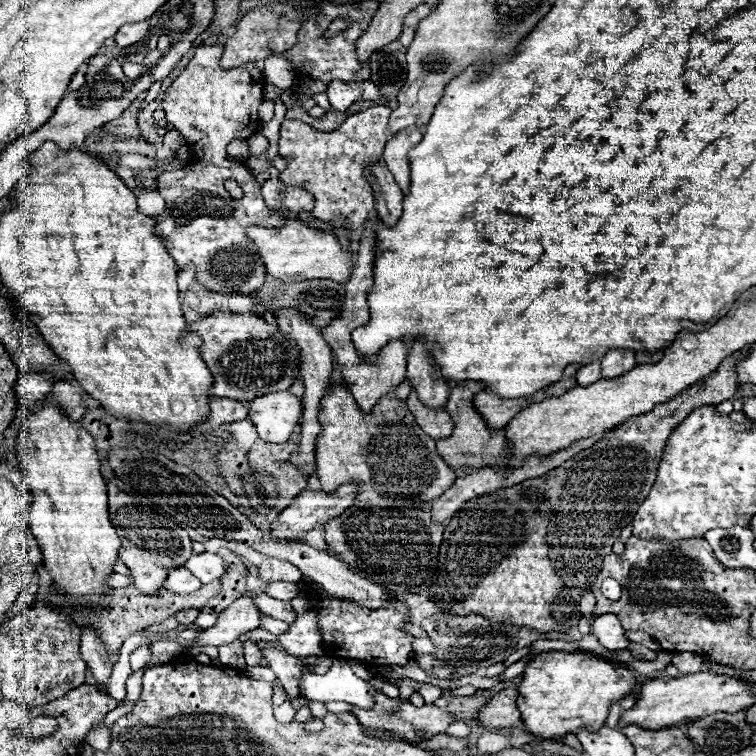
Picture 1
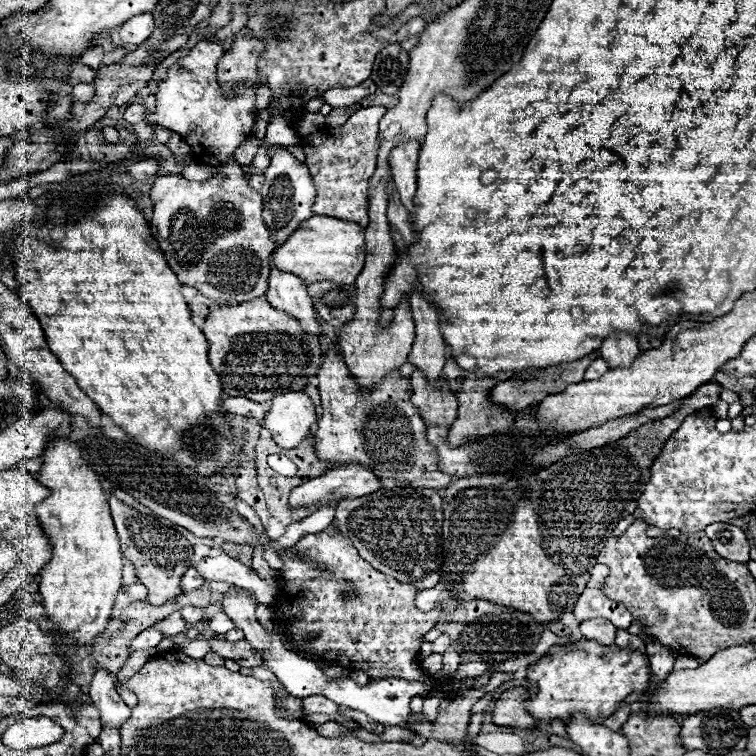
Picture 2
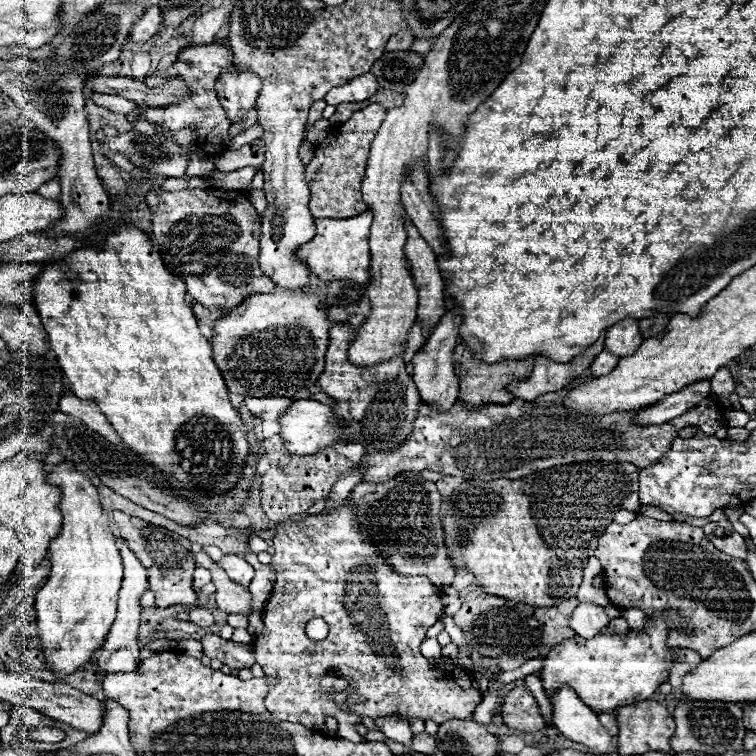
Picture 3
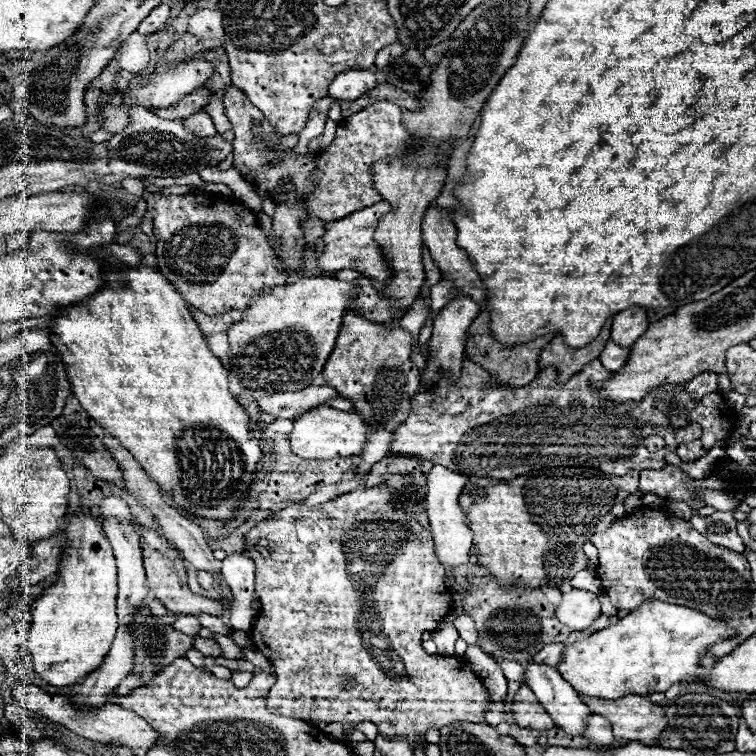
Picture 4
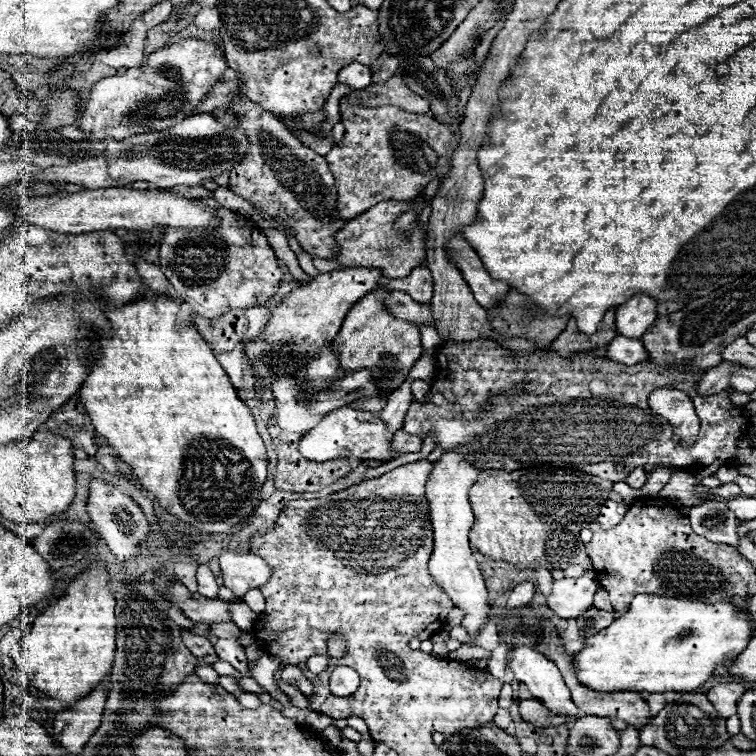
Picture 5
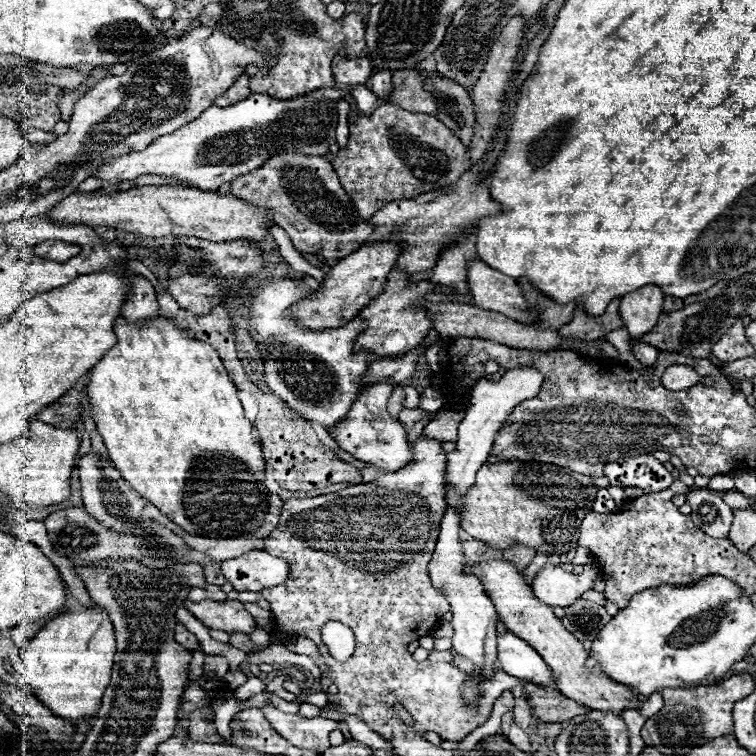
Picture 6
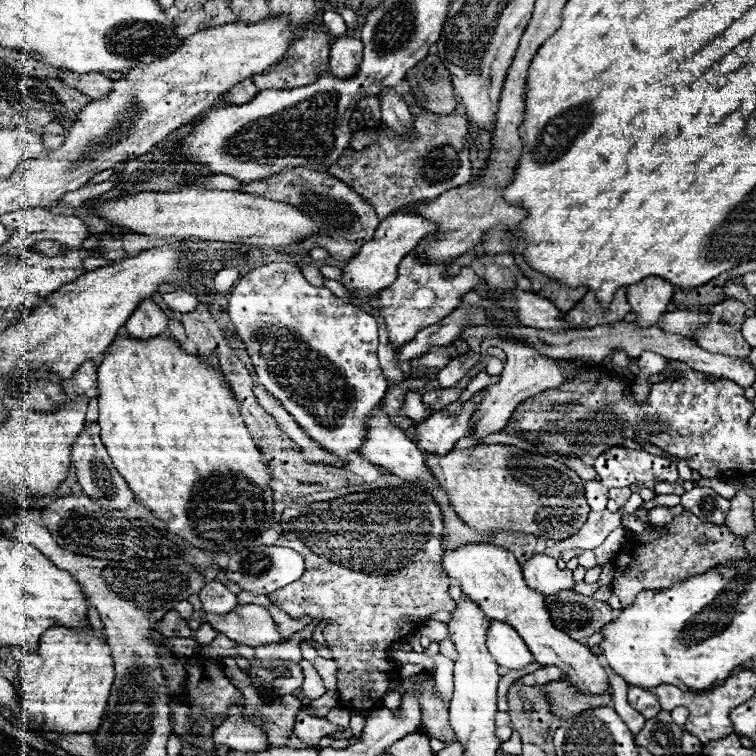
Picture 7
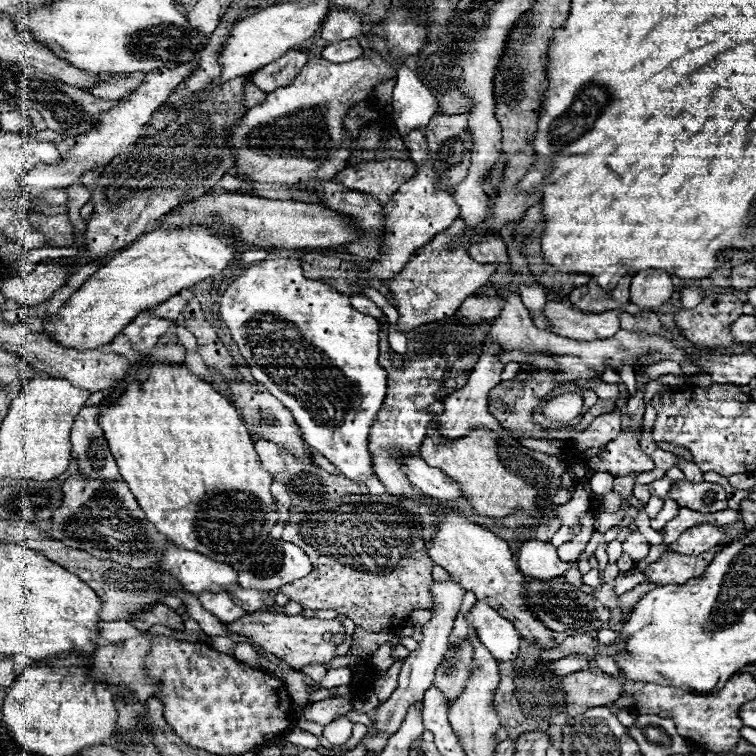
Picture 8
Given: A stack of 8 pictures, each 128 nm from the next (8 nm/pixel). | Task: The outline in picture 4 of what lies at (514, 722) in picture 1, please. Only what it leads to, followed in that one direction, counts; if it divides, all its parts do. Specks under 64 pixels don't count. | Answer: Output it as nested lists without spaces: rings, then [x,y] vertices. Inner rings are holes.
[[[520,686],[518,698],[522,698],[522,700],[520,702],[514,702],[510,706],[510,710],[514,714],[514,722],[520,728],[548,730],[548,728],[554,728],[556,726],[552,722],[552,718],[546,714],[546,710],[540,706],[540,702],[536,702],[536,698],[534,698],[532,690],[528,690],[528,686]]]

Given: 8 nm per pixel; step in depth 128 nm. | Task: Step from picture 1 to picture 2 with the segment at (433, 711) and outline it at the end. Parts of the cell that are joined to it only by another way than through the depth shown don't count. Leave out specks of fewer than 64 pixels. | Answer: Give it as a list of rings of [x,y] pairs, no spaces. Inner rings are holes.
[[[494,672],[490,676],[488,684],[484,684],[482,688],[452,692],[438,706],[438,716],[434,720],[428,720],[422,712],[410,714],[406,728],[420,736],[436,738],[436,740],[442,740],[448,744],[462,742],[462,738],[466,736],[466,730],[468,730],[468,722],[470,722],[470,708],[480,698],[484,698],[488,692],[494,692],[498,686],[502,686],[504,682],[508,682],[512,678],[514,678],[512,672]]]

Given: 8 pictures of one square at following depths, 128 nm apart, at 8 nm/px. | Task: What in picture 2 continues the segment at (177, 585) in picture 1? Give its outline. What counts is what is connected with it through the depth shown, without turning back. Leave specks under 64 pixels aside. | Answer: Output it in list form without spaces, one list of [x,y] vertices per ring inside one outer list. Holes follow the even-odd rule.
[[[188,568],[180,580],[180,586],[184,592],[190,592],[190,590],[198,590],[200,586],[204,584],[204,578],[198,576],[198,572],[194,568]]]

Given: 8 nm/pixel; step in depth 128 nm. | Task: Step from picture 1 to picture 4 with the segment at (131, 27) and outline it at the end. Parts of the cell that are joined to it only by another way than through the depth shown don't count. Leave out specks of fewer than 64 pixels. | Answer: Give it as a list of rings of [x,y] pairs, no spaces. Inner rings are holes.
[[[160,4],[160,6],[156,6],[156,10],[152,10],[144,20],[142,20],[142,24],[138,26],[138,34],[154,34],[156,30],[160,30],[162,28],[162,24],[166,24],[166,20],[168,20],[168,16],[170,16],[170,8],[168,8],[168,4]]]

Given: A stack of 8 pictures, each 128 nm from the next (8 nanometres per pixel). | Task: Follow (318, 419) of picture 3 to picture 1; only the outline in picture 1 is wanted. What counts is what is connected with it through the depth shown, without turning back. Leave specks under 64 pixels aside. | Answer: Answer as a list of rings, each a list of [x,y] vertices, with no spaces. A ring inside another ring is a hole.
[[[274,392],[248,402],[248,410],[252,410],[248,418],[254,422],[262,440],[284,444],[300,422],[302,402],[290,392]]]

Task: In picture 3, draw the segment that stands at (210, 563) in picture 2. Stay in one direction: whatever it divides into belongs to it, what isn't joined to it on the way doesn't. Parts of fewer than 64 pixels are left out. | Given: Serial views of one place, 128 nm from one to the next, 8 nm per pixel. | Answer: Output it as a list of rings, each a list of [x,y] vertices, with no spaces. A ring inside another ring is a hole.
[[[226,554],[222,560],[216,562],[220,568],[226,570],[228,578],[236,584],[242,584],[242,586],[248,586],[250,580],[254,578],[254,568],[240,556],[234,556],[234,554]]]

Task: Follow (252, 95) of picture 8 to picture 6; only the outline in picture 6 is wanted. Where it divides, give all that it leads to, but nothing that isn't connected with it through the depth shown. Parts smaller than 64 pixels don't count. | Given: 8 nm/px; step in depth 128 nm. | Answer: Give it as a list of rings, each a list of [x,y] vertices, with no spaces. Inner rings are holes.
[[[242,74],[242,76],[238,78],[238,82],[234,82],[214,104],[216,104],[216,106],[228,106],[228,104],[238,102],[238,100],[242,100],[242,98],[248,98],[248,94],[250,94],[250,90],[248,90],[248,76]]]

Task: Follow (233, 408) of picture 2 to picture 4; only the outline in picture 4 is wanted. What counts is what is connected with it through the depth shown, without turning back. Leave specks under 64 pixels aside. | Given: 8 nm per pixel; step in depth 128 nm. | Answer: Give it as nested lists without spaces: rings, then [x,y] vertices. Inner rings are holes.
[[[308,386],[298,392],[278,392],[272,396],[264,396],[258,400],[260,412],[268,412],[274,418],[294,420],[296,416],[322,406],[328,398],[336,398],[336,390],[330,386]]]

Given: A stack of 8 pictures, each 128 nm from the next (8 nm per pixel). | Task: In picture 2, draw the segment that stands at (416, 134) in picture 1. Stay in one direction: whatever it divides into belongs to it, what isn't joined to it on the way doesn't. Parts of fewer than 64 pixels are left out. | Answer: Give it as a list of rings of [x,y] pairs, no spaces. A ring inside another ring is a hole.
[[[402,142],[392,150],[388,158],[392,168],[392,180],[400,192],[400,200],[406,206],[406,210],[414,208],[418,152],[420,152],[420,142]]]

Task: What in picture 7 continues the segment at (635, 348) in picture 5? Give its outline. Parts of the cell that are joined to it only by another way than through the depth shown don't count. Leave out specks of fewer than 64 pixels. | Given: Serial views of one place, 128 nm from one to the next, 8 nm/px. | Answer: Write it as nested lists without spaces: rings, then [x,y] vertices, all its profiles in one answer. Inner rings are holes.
[[[644,352],[640,354],[638,358],[638,364],[644,368],[644,370],[650,370],[650,376],[652,374],[660,374],[664,368],[666,368],[666,358],[660,358],[660,354],[652,354],[652,352]]]

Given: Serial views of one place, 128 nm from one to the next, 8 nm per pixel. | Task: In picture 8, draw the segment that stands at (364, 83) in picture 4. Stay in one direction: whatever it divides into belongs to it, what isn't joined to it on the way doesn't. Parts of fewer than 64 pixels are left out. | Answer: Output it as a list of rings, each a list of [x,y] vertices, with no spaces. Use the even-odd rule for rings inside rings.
[[[342,40],[342,42],[336,42],[336,44],[330,44],[322,50],[322,56],[326,60],[332,60],[336,64],[340,62],[350,62],[350,60],[356,60],[362,56],[362,46],[358,40]]]

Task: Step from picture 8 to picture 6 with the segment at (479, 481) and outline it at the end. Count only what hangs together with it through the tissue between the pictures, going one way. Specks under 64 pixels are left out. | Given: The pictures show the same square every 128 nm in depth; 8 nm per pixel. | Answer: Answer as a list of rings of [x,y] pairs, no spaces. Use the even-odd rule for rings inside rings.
[[[494,456],[478,470],[478,482],[470,488],[464,498],[454,498],[464,506],[462,528],[476,540],[486,542],[494,550],[508,550],[514,544],[522,544],[542,554],[566,554],[578,548],[580,522],[586,514],[592,512],[596,500],[598,486],[592,478],[572,472],[568,468],[560,468],[556,464],[540,464],[540,462],[498,462]]]

